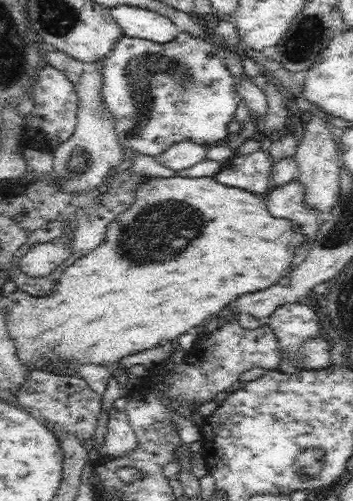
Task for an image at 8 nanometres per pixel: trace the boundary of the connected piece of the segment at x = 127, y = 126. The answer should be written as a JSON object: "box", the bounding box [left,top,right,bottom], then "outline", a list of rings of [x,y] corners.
{"box":[101,31,242,156],"outline":[[[179,31],[174,40],[164,44],[143,38],[123,35],[111,54],[101,62],[101,95],[105,109],[115,120],[116,134],[123,150],[158,156],[172,144],[191,140],[213,145],[226,143],[228,123],[242,102],[235,78],[226,66],[214,39],[194,38],[189,32]]]}

